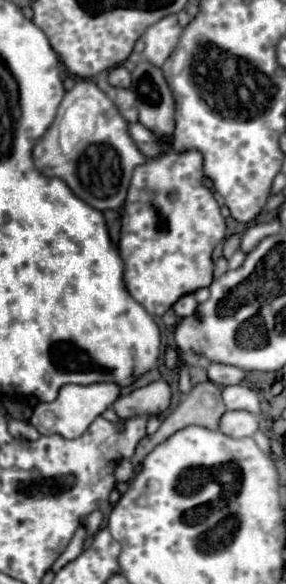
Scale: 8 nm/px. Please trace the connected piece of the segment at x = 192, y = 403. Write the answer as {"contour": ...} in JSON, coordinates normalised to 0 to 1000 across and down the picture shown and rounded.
{"contour":[[[738,652],[682,659],[661,676],[570,717],[563,731],[486,755],[472,779],[458,783],[465,796],[486,796],[556,759],[570,759],[584,748],[598,748],[612,738],[661,731],[661,728],[703,728],[724,735],[759,735],[766,717],[787,707],[787,690],[773,687],[773,663],[759,663]]]}

